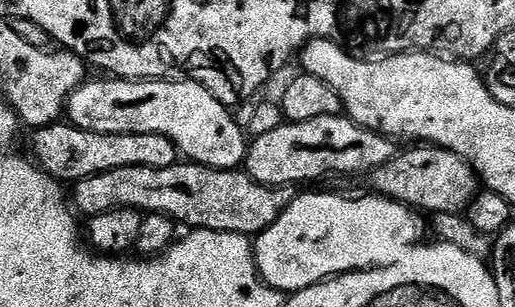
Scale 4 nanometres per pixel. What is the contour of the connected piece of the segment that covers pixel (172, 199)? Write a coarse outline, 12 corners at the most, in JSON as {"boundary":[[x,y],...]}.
{"boundary":[[195,163],[75,182],[75,212],[258,235],[298,195]]}

